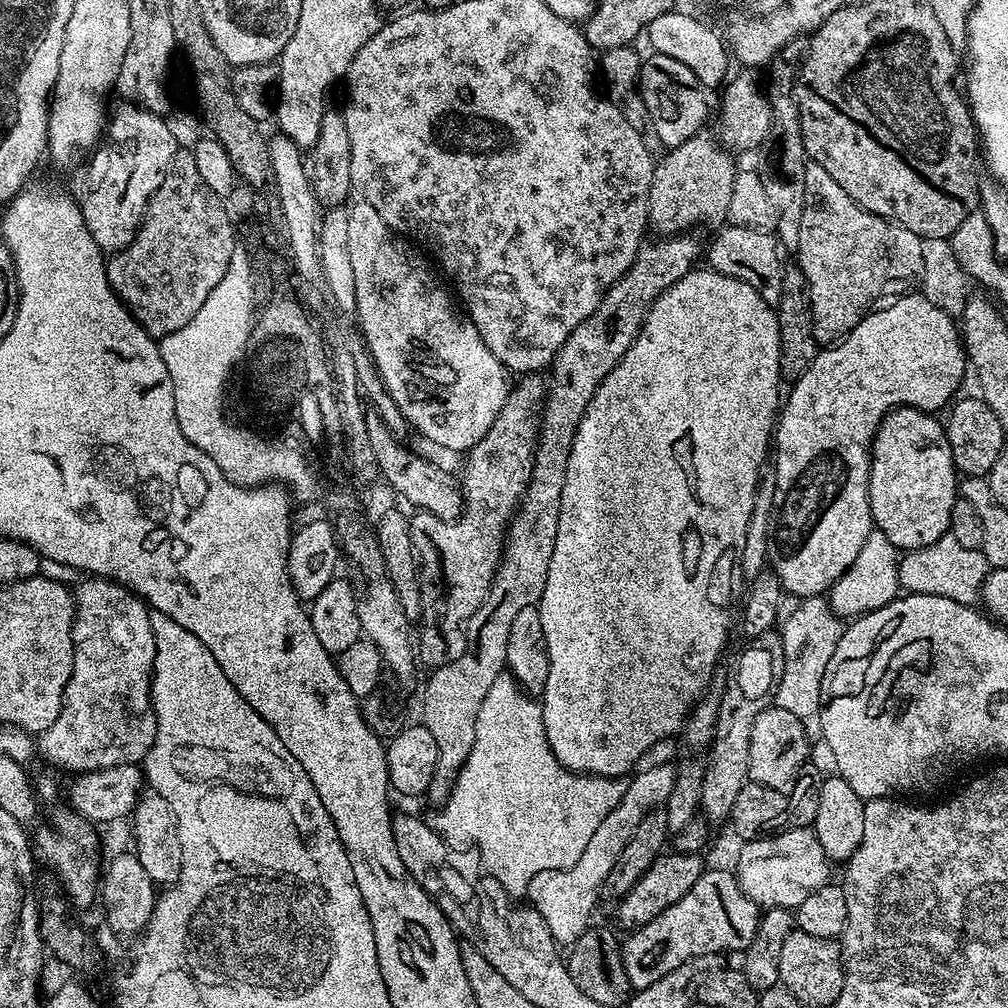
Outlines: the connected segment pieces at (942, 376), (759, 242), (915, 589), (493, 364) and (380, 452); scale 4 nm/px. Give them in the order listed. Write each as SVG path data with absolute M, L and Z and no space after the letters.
M901 294L891 302L869 311L868 315L860 320L858 326L854 326L854 330L849 332L847 336L839 342L817 351L814 362L810 362L806 371L791 385L792 393L789 396L787 393L774 429L776 485L774 486L774 506L772 507L772 528L768 531L768 564L771 571L778 574L785 593L792 595L793 592L796 598L819 596L827 593L833 582L842 578L842 574L850 566L850 562L854 562L854 558L858 558L858 550L862 550L866 538L874 530L870 498L868 497L868 469L870 467L872 440L876 436L882 418L893 408L905 406L921 408L922 411L933 414L939 413L939 408L942 407L941 409L943 409L957 395L955 392L959 390L960 383L964 380L964 368L966 372L964 342L957 321L921 294Z
M733 222L721 227L717 232L720 233L713 238L712 245L709 248L707 245L706 248L707 267L713 272L721 272L746 282L767 304L774 306L782 292L782 274L785 265L785 261L780 260L782 249L777 243L776 236L763 228L753 228Z
M947 532L930 546L909 549L901 557L899 582L901 589L911 595L950 598L970 606L979 599L989 571L984 552L963 546L958 538Z
M361 199L355 203L353 208L347 209L350 263L354 270L356 295L354 316L360 319L360 332L364 335L368 355L390 397L415 431L417 428L430 443L440 448L467 453L468 449L482 442L482 438L486 438L486 430L494 426L494 418L498 418L498 410L502 410L510 391L509 373L504 364L490 354L490 346L482 342L482 334L478 334L474 322L461 311L450 292L448 297L447 290L436 281L433 265L428 265L411 243L405 242L390 226L386 226L374 206Z
M365 407L367 433L370 436L371 449L380 467L383 483L386 482L413 509L430 512L443 520L454 520L464 507L462 488L459 483L452 481L452 476L440 464L411 452L404 442L392 436L390 429L382 420L378 410Z

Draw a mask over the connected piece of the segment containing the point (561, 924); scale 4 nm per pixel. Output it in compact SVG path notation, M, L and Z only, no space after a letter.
M660 764L657 768L639 772L628 780L622 802L614 806L610 814L602 818L602 822L598 822L598 830L594 830L590 842L586 842L582 858L578 858L578 862L574 862L574 866L569 868L542 870L534 874L534 878L528 883L527 903L536 908L542 918L546 918L546 926L550 926L550 934L557 945L564 946L564 943L567 945L575 942L590 927L593 923L592 915L596 912L596 903L602 900L606 878L610 870L614 870L618 854L626 850L626 842L630 842L634 830L638 830L638 822L642 822L642 818L649 816L657 806L667 805L668 796L676 784L677 769L668 764Z

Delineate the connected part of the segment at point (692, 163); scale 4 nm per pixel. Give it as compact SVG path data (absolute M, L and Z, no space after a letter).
M707 130L695 132L681 144L669 147L664 157L655 161L648 195L648 223L651 231L656 234L684 234L695 224L705 220L708 226L714 225L715 216L721 216L725 221L729 219L728 207L734 191L734 182L738 171L738 164L732 161L733 153L723 148Z

